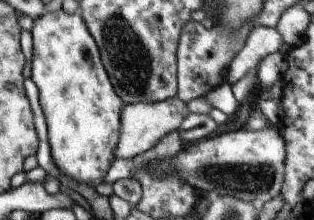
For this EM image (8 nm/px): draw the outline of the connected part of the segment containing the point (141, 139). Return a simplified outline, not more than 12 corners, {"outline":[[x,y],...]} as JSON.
{"outline":[[170,98],[120,109],[120,135],[112,155],[151,149],[188,115]]}

